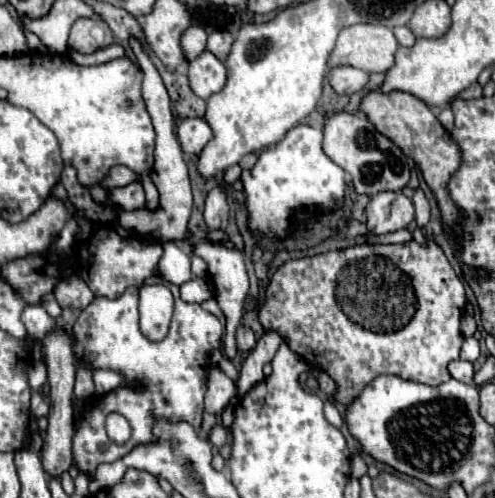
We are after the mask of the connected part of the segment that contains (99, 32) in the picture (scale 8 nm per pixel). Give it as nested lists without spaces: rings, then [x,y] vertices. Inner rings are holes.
[[[77,19],[71,27],[69,47],[79,53],[93,53],[113,43],[113,33],[103,19]]]

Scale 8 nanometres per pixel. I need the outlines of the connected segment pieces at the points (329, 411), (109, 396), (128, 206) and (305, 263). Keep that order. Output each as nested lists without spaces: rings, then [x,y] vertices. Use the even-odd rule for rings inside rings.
[[[330,399],[324,401],[324,415],[327,421],[336,428],[341,428],[343,426],[344,420]]]
[[[167,283],[175,295],[175,313],[171,319],[169,333],[163,341],[149,341],[139,331],[139,287],[129,287],[121,297],[107,299],[95,297],[77,317],[73,325],[75,355],[83,363],[91,363],[93,369],[117,371],[127,385],[93,397],[77,423],[77,437],[73,437],[73,457],[77,469],[93,475],[99,463],[113,463],[125,457],[133,447],[155,443],[153,425],[159,419],[169,423],[187,421],[195,431],[201,429],[205,405],[203,397],[207,391],[207,373],[211,367],[211,351],[221,347],[223,325],[215,315],[209,315],[201,305],[185,303],[179,297],[179,287]],[[109,413],[121,413],[133,427],[133,435],[125,445],[113,445],[105,433],[105,417]]]
[[[131,183],[127,187],[111,189],[109,195],[111,195],[111,201],[123,211],[135,211],[145,207],[145,193],[141,183]]]
[[[411,241],[411,243],[409,243],[409,251],[407,251],[407,243],[405,243],[405,245],[367,245],[367,243],[364,243],[362,245],[347,247],[344,251],[329,251],[329,253],[313,255],[313,257],[301,257],[301,259],[285,261],[285,263],[275,271],[275,275],[269,279],[269,283],[267,283],[267,287],[265,287],[265,301],[263,301],[263,307],[259,309],[259,321],[261,321],[263,329],[267,329],[267,331],[273,329],[273,331],[277,331],[277,333],[285,339],[285,343],[291,347],[291,351],[297,353],[305,363],[323,369],[323,371],[337,383],[337,391],[333,393],[333,401],[335,401],[335,403],[351,405],[351,401],[363,391],[363,387],[369,385],[377,375],[383,375],[383,373],[399,375],[399,377],[403,377],[403,379],[419,381],[419,383],[425,383],[425,385],[431,385],[431,387],[437,387],[437,385],[449,381],[451,375],[449,375],[447,365],[459,357],[461,343],[463,343],[463,333],[461,333],[461,329],[459,329],[459,321],[461,321],[461,317],[463,317],[463,313],[465,313],[465,303],[467,303],[467,299],[465,299],[465,287],[463,287],[461,279],[457,277],[457,273],[455,273],[453,267],[449,265],[449,261],[447,261],[447,257],[443,255],[441,247],[435,245],[433,241],[429,241],[427,247],[421,247],[417,241]],[[354,251],[355,255],[373,255],[373,251],[377,251],[377,255],[389,255],[389,259],[393,259],[393,263],[397,263],[397,267],[405,267],[405,271],[409,271],[411,287],[413,287],[413,293],[415,293],[415,297],[417,297],[417,309],[415,309],[415,315],[413,315],[413,323],[409,323],[409,327],[405,327],[405,331],[397,331],[393,334],[361,331],[361,327],[353,327],[353,323],[349,323],[349,319],[345,319],[345,315],[341,315],[341,311],[337,311],[337,303],[333,303],[333,279],[337,279],[337,271],[341,271],[341,267],[343,267],[349,259],[357,259],[357,257],[354,256]]]

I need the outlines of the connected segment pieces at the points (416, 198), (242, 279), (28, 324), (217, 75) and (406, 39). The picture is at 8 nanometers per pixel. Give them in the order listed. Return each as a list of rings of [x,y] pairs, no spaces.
[[[417,189],[415,195],[413,195],[413,205],[415,205],[415,221],[419,227],[425,227],[429,223],[429,217],[431,217],[431,211],[429,211],[429,201],[425,199],[423,191]]]
[[[205,240],[194,244],[195,255],[199,255],[201,259],[207,261],[209,265],[209,281],[213,285],[215,291],[215,299],[219,303],[219,307],[223,309],[225,317],[227,317],[227,331],[225,331],[225,339],[223,339],[223,347],[225,347],[225,355],[229,359],[235,357],[237,347],[235,347],[235,329],[243,317],[243,309],[245,309],[245,297],[249,293],[249,279],[247,279],[247,271],[245,271],[245,261],[243,261],[243,253],[239,249],[229,249],[225,245],[218,242]]]
[[[25,305],[21,321],[35,341],[41,341],[55,327],[55,319],[41,305]]]
[[[203,51],[189,63],[189,85],[201,99],[221,91],[227,81],[225,63],[219,61],[211,51]]]
[[[395,27],[393,33],[395,33],[397,41],[399,41],[403,47],[411,47],[411,45],[417,41],[417,37],[413,35],[413,31],[411,31],[409,27]]]

